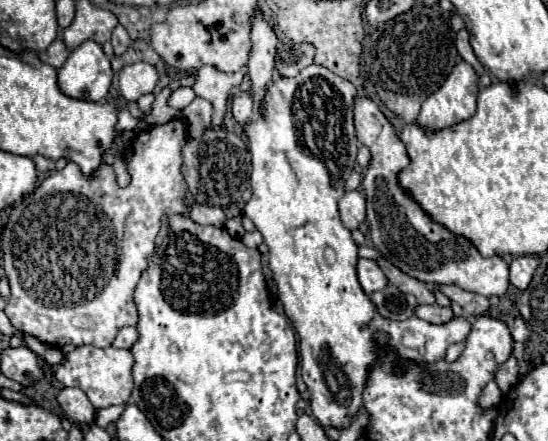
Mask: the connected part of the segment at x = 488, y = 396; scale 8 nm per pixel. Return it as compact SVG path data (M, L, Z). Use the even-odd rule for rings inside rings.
M491 380L491 382L483 388L483 392L481 392L481 396L479 396L479 408L481 408L481 410L489 410L489 408L497 406L499 400L501 400L501 392L499 392L495 380Z

